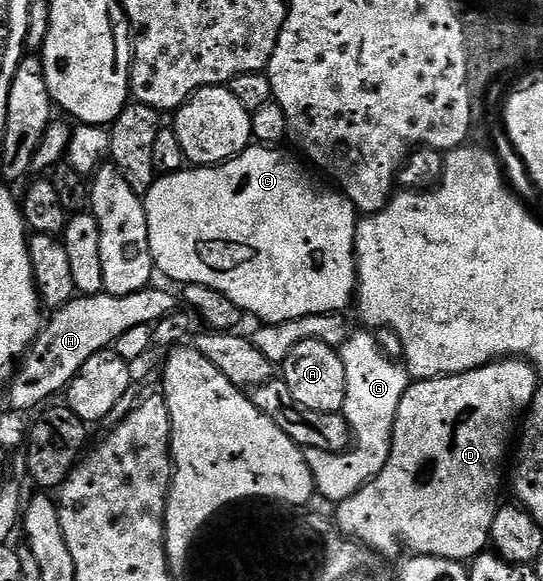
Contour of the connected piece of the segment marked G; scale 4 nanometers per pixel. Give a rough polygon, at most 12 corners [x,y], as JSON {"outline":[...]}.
{"outline":[[371,334],[338,351],[353,445],[307,454],[317,493],[337,504],[391,455],[409,385]]}

